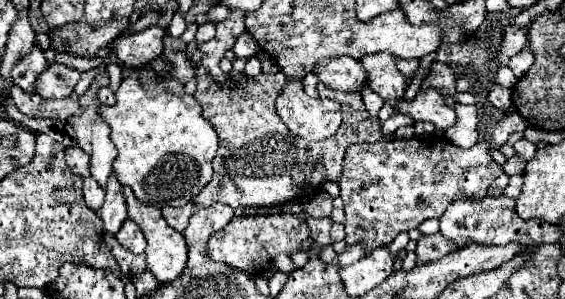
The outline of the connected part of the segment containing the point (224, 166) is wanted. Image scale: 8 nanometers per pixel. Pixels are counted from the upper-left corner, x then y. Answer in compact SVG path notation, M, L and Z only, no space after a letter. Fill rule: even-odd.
M199 66L195 98L201 104L205 118L213 124L213 128L219 134L219 150L217 150L217 156L213 158L213 170L215 172L213 172L213 180L209 182L209 186L205 186L205 190L201 190L201 194L197 194L183 208L163 206L163 210L161 210L165 222L169 226L173 226L175 230L179 230L179 232L185 230L187 220L197 210L207 208L207 206L211 206L215 202L223 202L223 204L229 204L233 208L239 208L239 206L277 206L277 204L285 204L285 202L291 202L291 200L305 200L305 198L313 196L313 192L319 192L319 188L325 182L339 182L345 146L357 144L357 142L371 142L373 144L373 142L383 140L381 120L373 118L365 110L365 104L361 102L359 92L333 92L333 90L325 90L323 84L317 84L319 98L335 98L341 104L343 122L341 122L339 130L333 136L329 136L325 140L319 140L319 142L307 142L305 138L301 138L297 134L291 134L291 130L283 124L283 120L279 118L275 108L275 98L279 96L281 88L291 82L291 78L287 78L283 72L277 72L277 74L271 74L271 76L259 74L257 78L249 78L249 76L237 74L233 70L229 72L229 78L235 78L237 82L225 82L221 86L205 72L203 66Z

